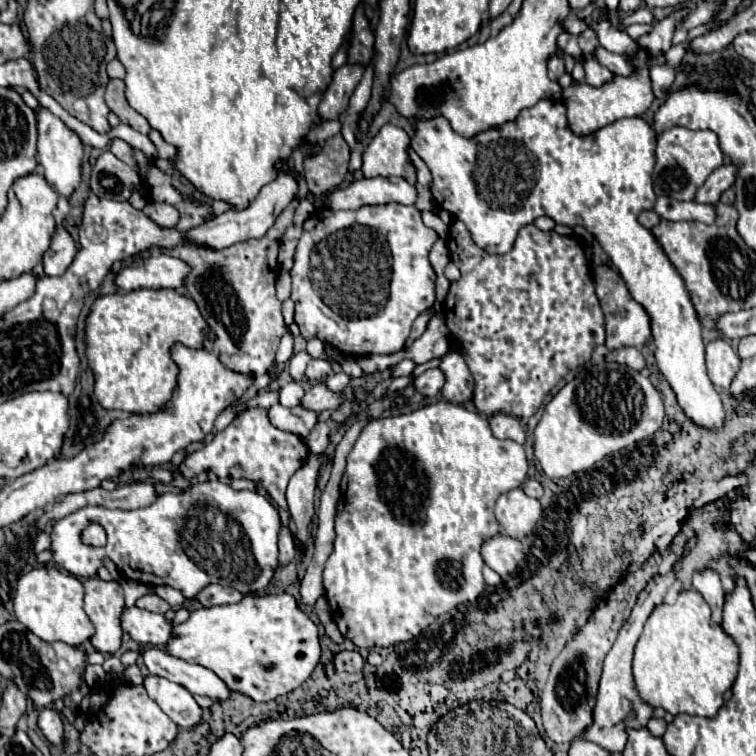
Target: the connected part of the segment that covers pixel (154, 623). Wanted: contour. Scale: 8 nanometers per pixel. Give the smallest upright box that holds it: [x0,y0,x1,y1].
[120,608,172,648]

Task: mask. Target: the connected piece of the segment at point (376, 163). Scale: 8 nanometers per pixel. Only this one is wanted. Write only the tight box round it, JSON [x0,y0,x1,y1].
[362,124,416,184]

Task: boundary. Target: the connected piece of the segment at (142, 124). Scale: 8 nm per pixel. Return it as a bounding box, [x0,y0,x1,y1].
[106,80,152,134]

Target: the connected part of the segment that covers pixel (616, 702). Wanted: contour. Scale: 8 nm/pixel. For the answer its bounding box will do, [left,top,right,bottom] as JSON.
[582,570,676,752]

